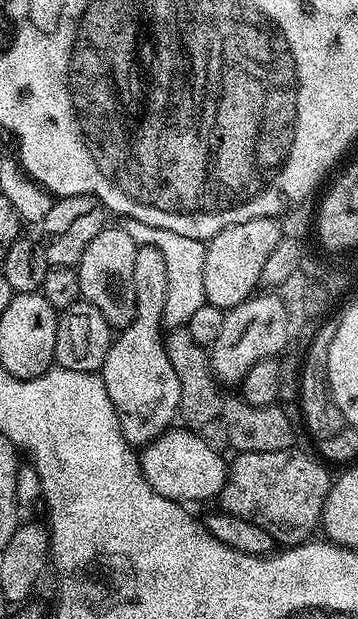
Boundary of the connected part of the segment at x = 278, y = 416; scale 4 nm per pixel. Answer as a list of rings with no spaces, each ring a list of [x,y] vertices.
[[[187,326],[171,329],[164,337],[166,357],[174,366],[174,371],[181,383],[181,400],[179,419],[185,420],[192,430],[204,430],[207,424],[220,428],[224,440],[233,448],[233,453],[273,452],[289,450],[296,440],[296,432],[292,429],[292,420],[280,409],[280,406],[250,406],[243,396],[235,391],[227,392],[225,385],[218,379],[212,369],[212,357],[209,349],[204,348],[194,338],[190,338]]]

